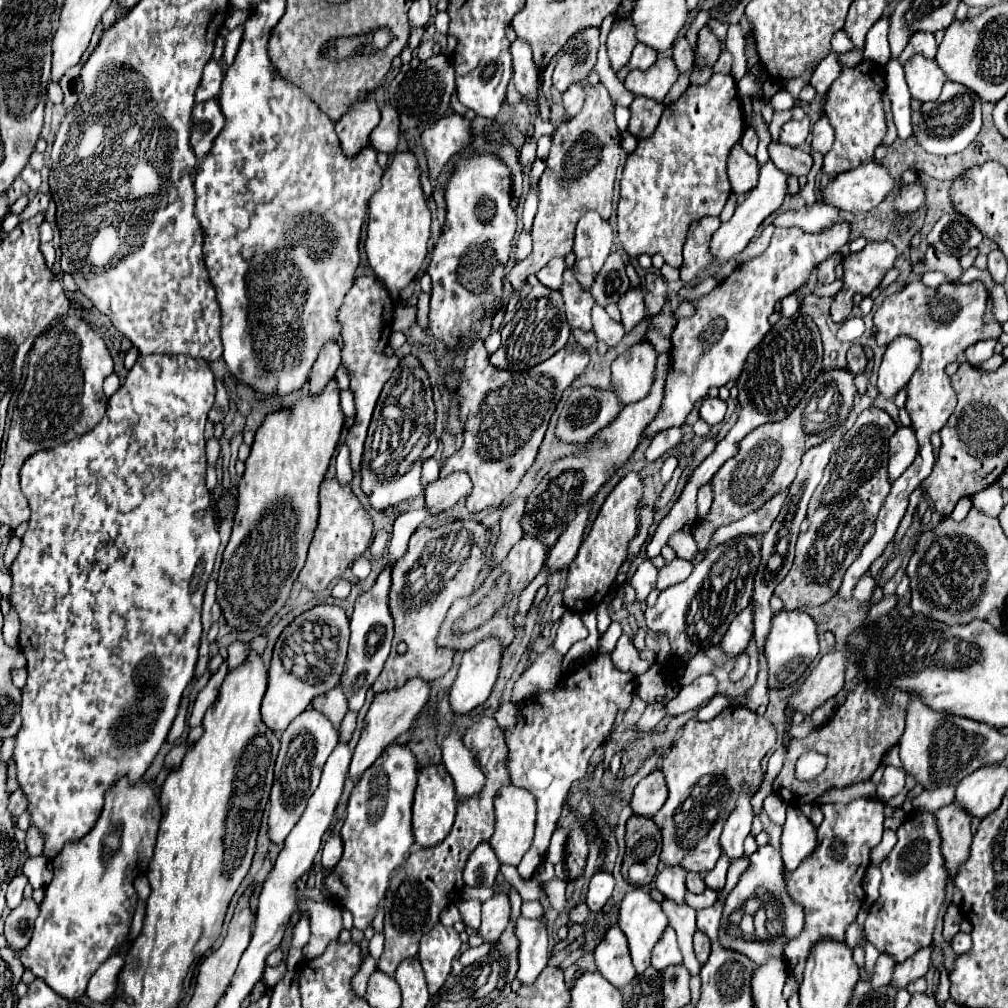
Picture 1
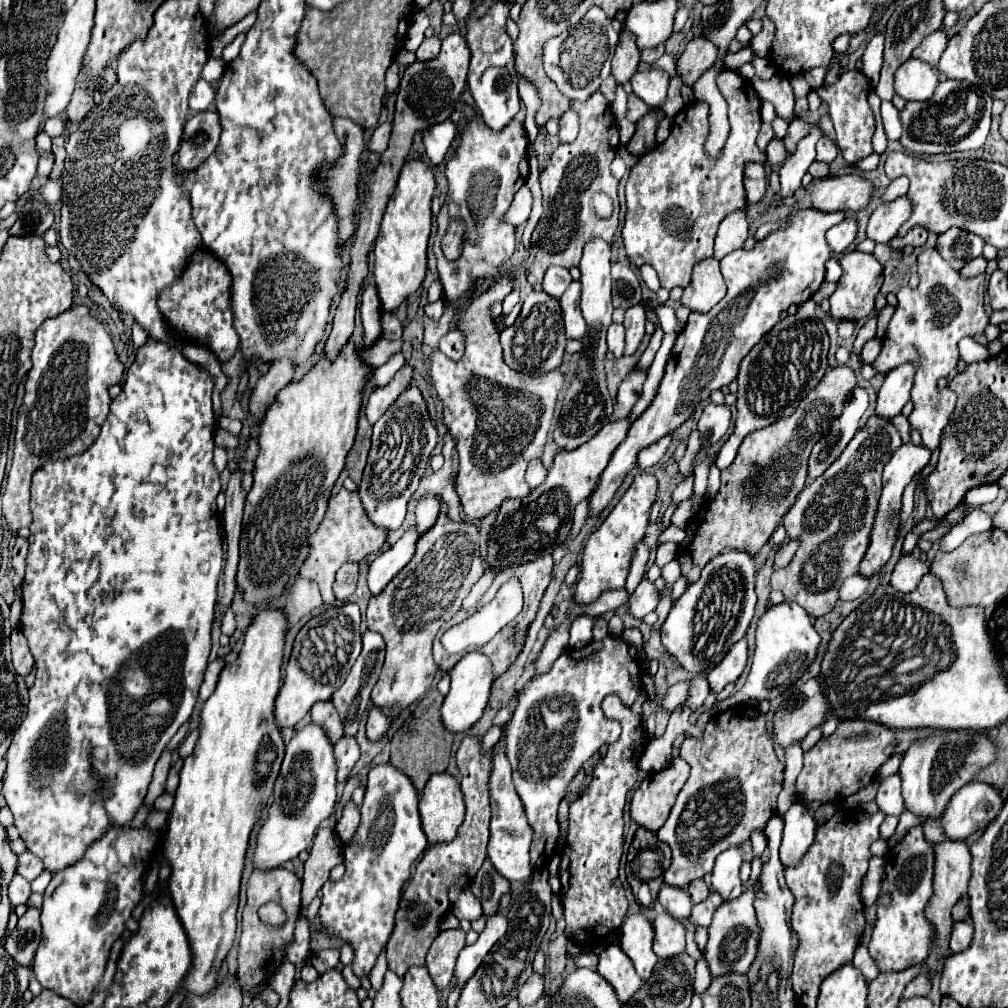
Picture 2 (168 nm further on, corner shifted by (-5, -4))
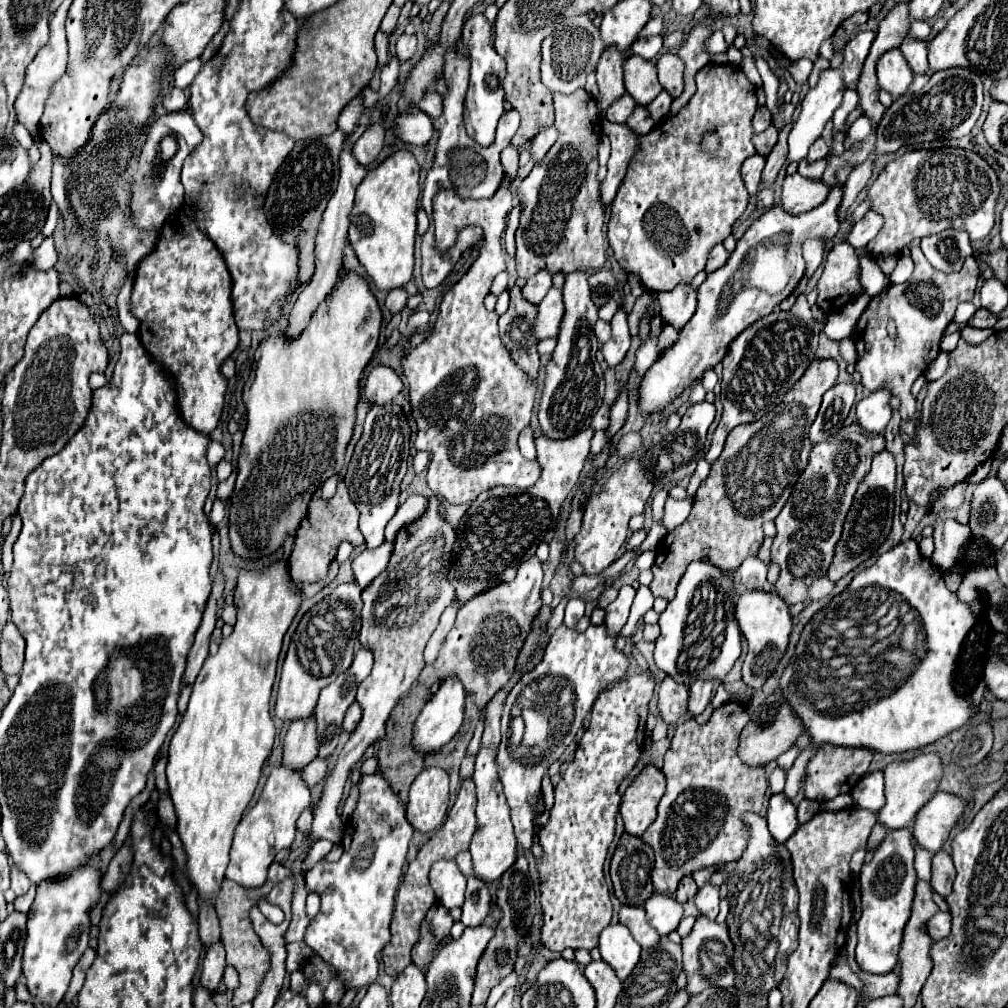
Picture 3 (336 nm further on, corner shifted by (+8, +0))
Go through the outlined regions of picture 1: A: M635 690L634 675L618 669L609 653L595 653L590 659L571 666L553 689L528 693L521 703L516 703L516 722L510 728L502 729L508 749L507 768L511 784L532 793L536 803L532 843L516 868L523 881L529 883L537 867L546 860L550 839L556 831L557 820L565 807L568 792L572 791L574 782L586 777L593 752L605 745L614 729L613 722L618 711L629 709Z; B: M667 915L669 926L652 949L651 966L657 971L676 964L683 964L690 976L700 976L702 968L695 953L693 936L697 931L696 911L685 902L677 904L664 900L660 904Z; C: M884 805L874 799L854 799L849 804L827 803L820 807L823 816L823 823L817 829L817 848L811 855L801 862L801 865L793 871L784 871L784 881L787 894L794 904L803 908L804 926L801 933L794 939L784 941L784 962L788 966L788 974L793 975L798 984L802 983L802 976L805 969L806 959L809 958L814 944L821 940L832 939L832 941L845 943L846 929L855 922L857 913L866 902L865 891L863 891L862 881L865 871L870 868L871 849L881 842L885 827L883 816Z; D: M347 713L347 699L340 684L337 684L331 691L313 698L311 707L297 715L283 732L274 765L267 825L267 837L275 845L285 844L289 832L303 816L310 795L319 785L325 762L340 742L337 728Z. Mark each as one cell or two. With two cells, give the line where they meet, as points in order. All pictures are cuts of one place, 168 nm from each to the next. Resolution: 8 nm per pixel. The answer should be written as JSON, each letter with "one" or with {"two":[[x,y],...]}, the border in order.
{"A":"one","B":{"two":[[669,926],[676,934],[682,963]]},"C":"one","D":{"two":[[311,708],[318,710],[336,728]]}}

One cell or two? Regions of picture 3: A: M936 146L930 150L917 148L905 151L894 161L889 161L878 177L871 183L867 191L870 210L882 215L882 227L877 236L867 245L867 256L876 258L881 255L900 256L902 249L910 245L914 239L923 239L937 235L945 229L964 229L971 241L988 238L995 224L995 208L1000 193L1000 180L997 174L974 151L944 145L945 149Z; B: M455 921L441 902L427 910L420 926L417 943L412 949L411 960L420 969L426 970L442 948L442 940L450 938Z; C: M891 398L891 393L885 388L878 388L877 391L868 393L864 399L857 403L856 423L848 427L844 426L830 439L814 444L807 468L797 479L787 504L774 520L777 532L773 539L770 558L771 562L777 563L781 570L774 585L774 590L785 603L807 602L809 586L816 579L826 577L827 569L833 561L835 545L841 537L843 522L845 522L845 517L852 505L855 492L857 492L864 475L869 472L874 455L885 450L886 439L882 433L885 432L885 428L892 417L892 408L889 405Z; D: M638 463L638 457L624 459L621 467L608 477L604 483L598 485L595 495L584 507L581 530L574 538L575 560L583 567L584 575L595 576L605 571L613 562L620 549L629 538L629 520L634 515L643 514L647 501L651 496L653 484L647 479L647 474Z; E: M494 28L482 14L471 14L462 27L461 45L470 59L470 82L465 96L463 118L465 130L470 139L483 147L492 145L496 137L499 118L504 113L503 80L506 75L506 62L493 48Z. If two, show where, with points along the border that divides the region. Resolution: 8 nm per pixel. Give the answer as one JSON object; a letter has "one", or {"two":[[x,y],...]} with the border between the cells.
{"A":"one","B":"one","C":{"two":[[856,423],[868,432],[881,435]]},"D":"one","E":"one"}

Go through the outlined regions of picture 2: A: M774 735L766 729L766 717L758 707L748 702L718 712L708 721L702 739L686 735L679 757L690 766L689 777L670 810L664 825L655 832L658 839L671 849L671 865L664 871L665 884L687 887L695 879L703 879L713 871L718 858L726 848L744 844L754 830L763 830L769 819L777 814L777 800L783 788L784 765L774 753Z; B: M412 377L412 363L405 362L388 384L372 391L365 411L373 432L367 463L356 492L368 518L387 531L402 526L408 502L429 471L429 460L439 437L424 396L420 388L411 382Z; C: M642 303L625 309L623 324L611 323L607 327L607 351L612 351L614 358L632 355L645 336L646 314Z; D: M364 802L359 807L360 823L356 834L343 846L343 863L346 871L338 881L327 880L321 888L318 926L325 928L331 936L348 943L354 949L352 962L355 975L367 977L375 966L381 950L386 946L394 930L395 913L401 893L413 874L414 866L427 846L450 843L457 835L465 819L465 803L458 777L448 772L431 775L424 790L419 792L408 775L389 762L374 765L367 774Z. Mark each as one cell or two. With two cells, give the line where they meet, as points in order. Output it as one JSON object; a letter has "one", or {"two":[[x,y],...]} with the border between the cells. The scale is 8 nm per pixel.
{"A":"one","B":{"two":[[411,382],[390,404],[372,425]]},"C":{"two":[[623,324],[624,339],[624,354]]},"D":{"two":[[420,792],[418,794],[418,812],[421,828],[428,844]]}}

